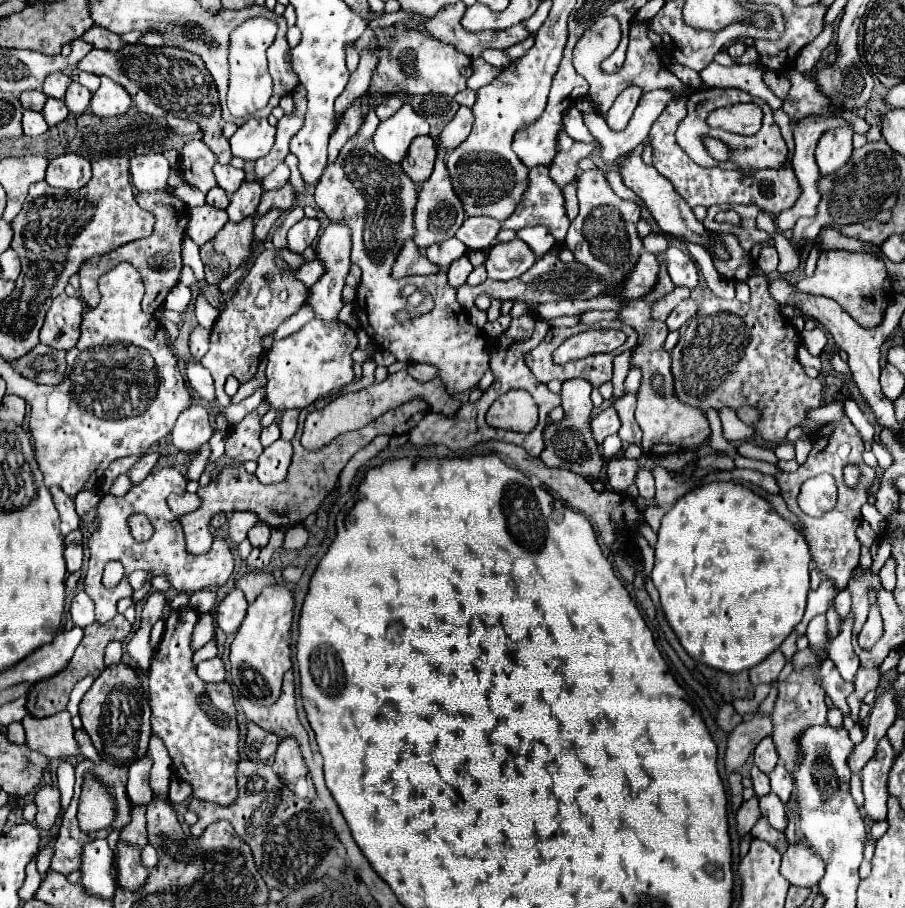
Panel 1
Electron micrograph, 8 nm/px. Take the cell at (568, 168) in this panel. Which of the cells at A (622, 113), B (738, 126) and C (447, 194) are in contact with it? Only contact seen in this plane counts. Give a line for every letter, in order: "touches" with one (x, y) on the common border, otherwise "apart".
A: apart
B: apart
C: apart

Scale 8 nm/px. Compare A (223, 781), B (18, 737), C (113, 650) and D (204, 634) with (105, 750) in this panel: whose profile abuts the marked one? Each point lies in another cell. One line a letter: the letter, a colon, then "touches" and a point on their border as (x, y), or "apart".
A: touches (150, 709)
B: apart
C: touches (112, 665)
D: apart

